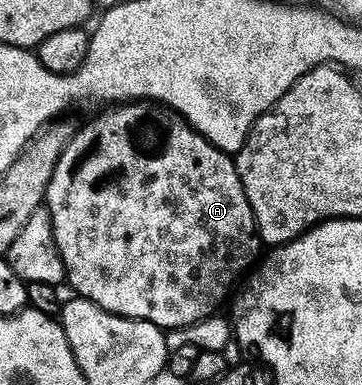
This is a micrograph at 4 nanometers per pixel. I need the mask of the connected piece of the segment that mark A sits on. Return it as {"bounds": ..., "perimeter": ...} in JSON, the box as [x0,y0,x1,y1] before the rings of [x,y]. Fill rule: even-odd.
{"bounds":[43,100,263,331],"perimeter":[[[134,100],[113,104],[102,110],[105,111],[95,115],[86,126],[82,125],[73,139],[63,148],[59,156],[59,164],[55,164],[55,172],[51,172],[51,184],[47,184],[43,203],[51,216],[55,248],[59,248],[59,256],[63,260],[67,286],[73,289],[72,293],[76,297],[91,300],[109,314],[147,320],[164,331],[190,326],[214,317],[218,313],[217,306],[224,304],[225,297],[227,297],[226,302],[230,297],[229,289],[233,285],[236,287],[250,273],[251,267],[258,261],[263,250],[263,243],[257,234],[257,221],[251,212],[247,192],[243,192],[234,155],[208,142],[181,115],[160,105],[150,104],[145,100]]]}

